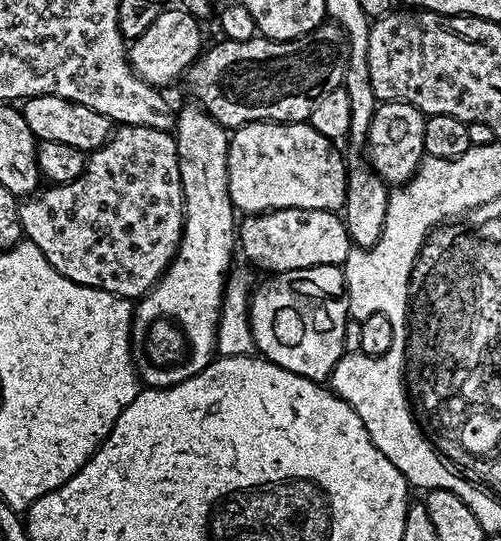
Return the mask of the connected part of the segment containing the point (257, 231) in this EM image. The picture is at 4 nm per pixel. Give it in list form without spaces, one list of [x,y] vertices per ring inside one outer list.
[[[275,209],[267,213],[258,213],[256,215],[249,215],[244,218],[245,222],[240,222],[239,225],[239,249],[245,252],[245,257],[253,265],[258,265],[261,269],[270,269],[270,274],[276,275],[278,273],[286,273],[287,271],[299,271],[307,267],[323,267],[324,265],[340,265],[344,266],[345,260],[351,248],[349,240],[349,232],[345,226],[344,220],[336,212],[327,209]]]

